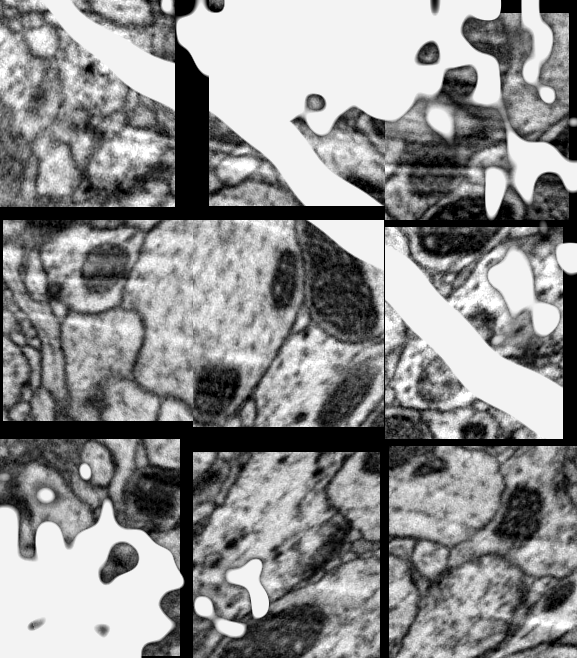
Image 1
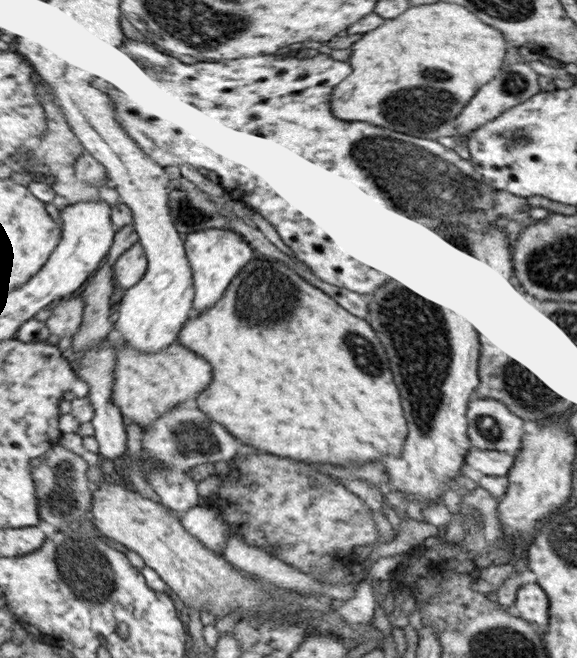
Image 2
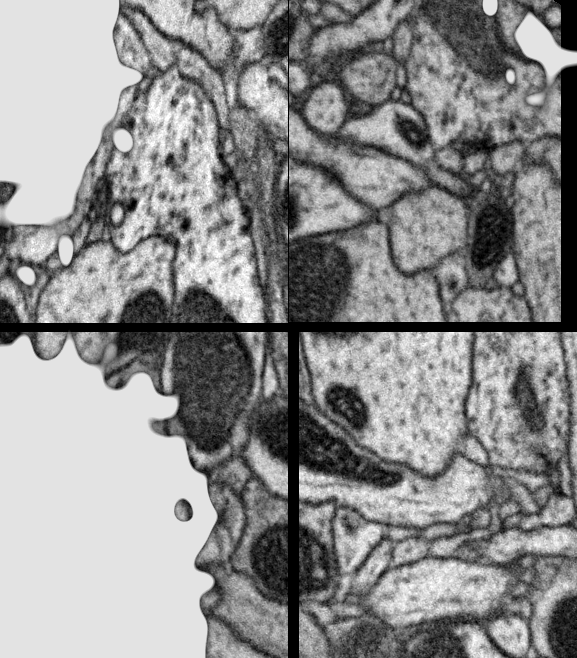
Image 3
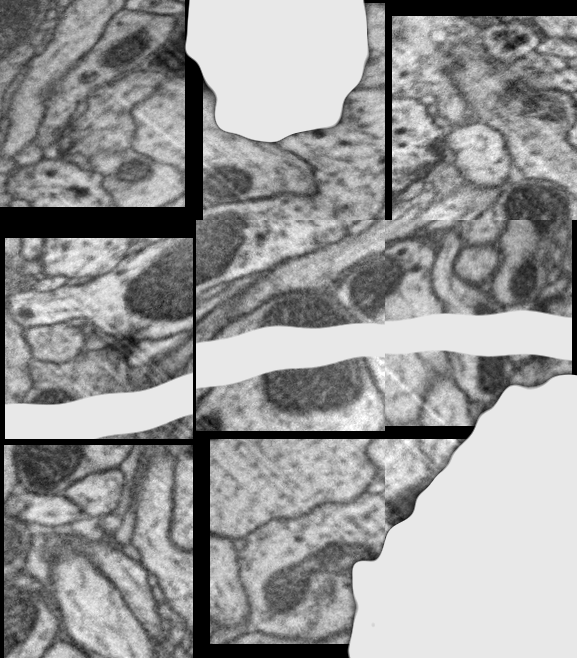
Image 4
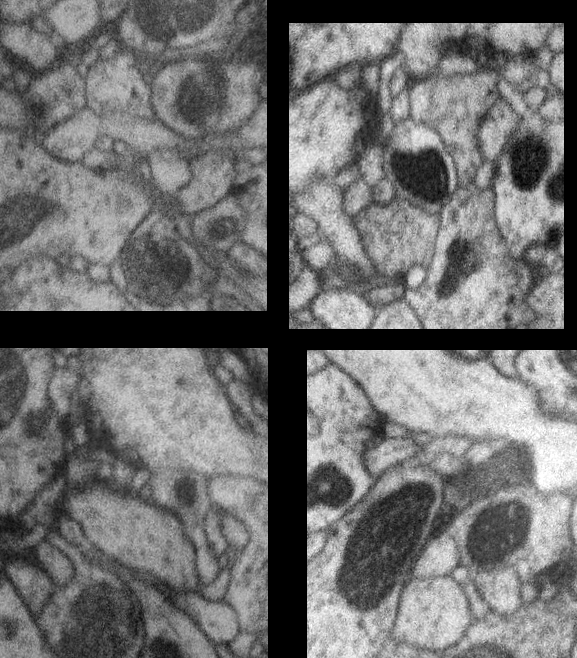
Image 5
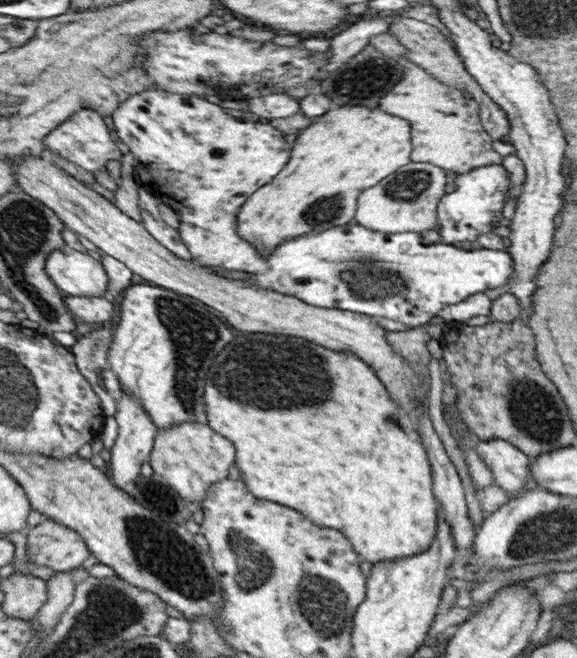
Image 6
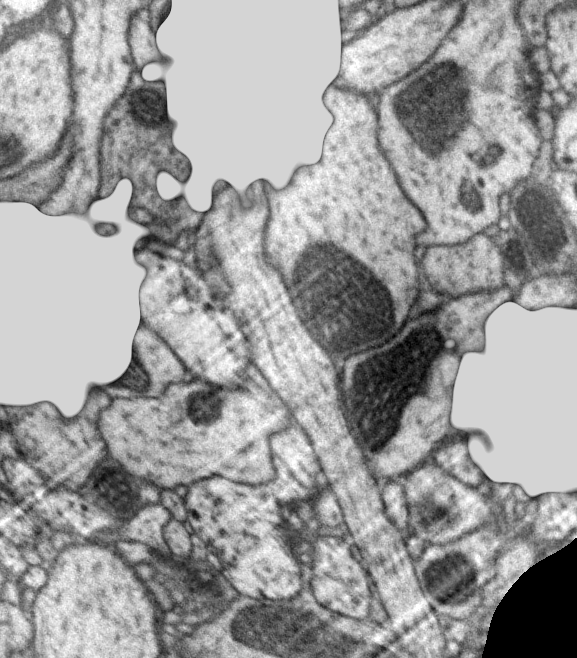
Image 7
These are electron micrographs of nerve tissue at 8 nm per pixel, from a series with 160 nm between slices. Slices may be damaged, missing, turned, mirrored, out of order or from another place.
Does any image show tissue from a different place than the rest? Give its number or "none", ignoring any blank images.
5

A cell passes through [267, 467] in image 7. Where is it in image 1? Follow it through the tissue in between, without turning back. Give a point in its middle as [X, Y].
[412, 477]

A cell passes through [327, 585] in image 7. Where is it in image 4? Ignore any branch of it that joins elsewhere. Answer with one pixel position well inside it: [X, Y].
[404, 49]

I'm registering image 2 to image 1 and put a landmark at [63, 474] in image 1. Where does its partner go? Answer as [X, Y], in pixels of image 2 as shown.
[95, 271]

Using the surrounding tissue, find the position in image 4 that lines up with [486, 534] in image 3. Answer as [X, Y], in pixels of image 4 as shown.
[155, 598]

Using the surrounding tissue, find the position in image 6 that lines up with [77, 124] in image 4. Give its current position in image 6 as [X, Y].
[468, 128]

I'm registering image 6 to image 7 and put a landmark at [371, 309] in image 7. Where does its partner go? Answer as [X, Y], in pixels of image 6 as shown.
[248, 390]

